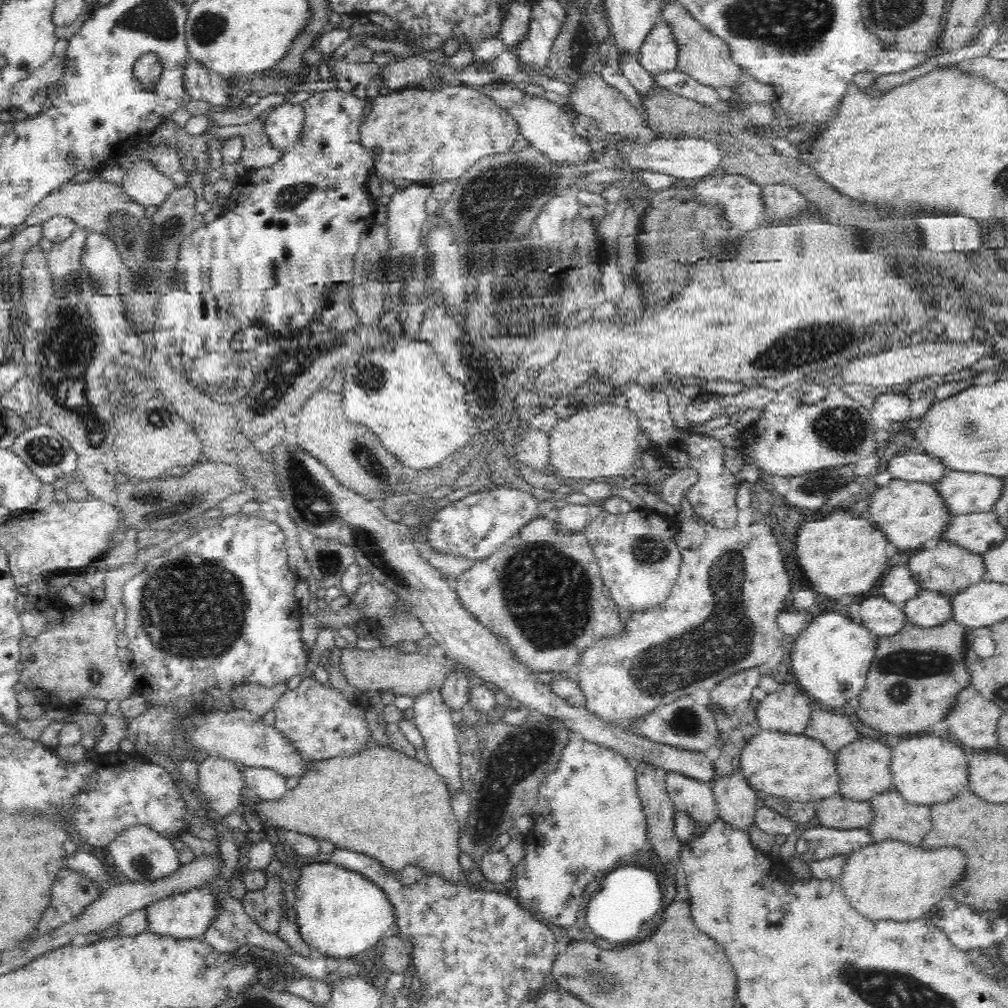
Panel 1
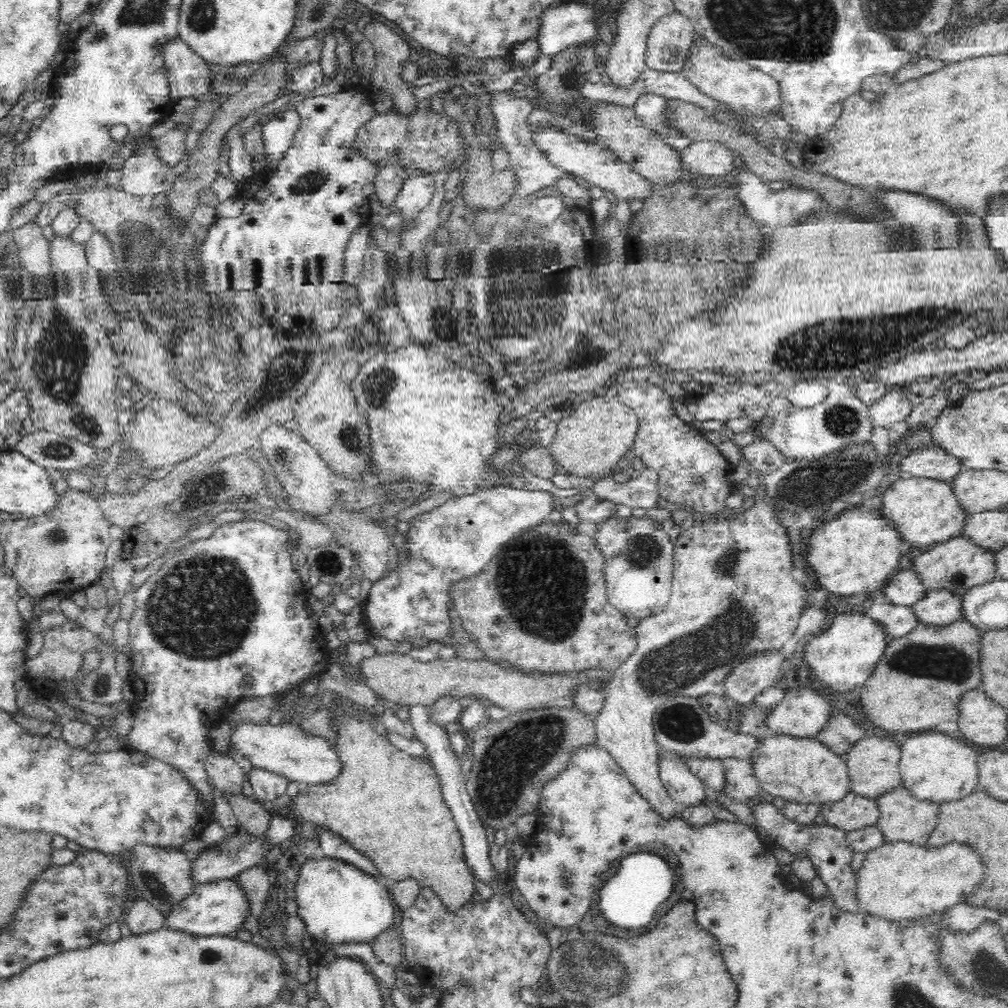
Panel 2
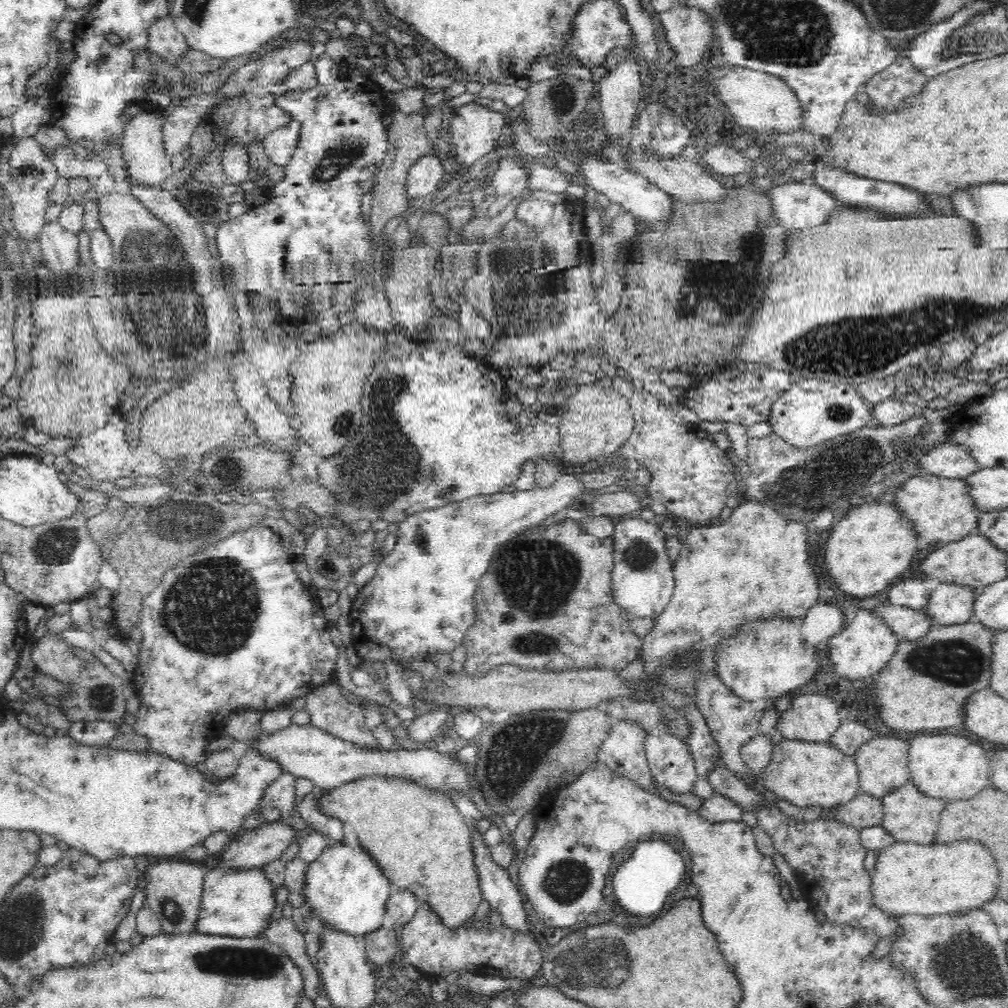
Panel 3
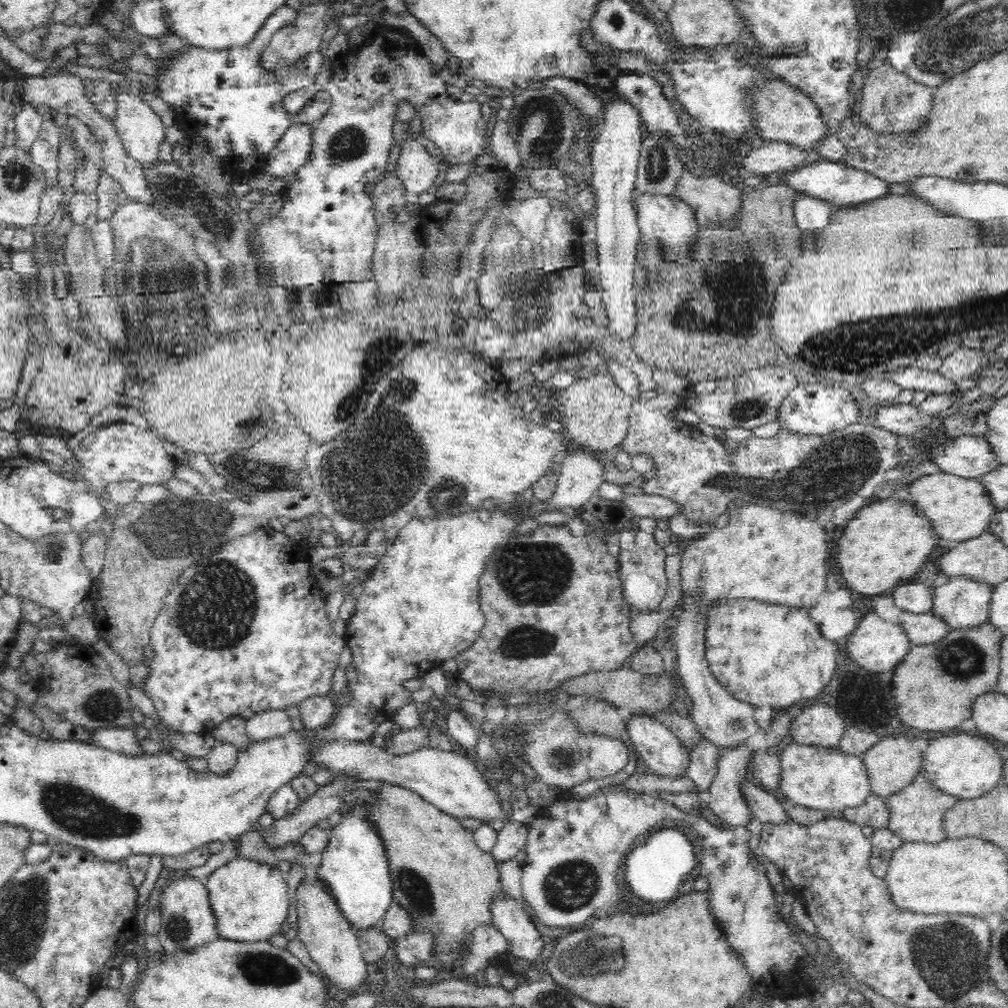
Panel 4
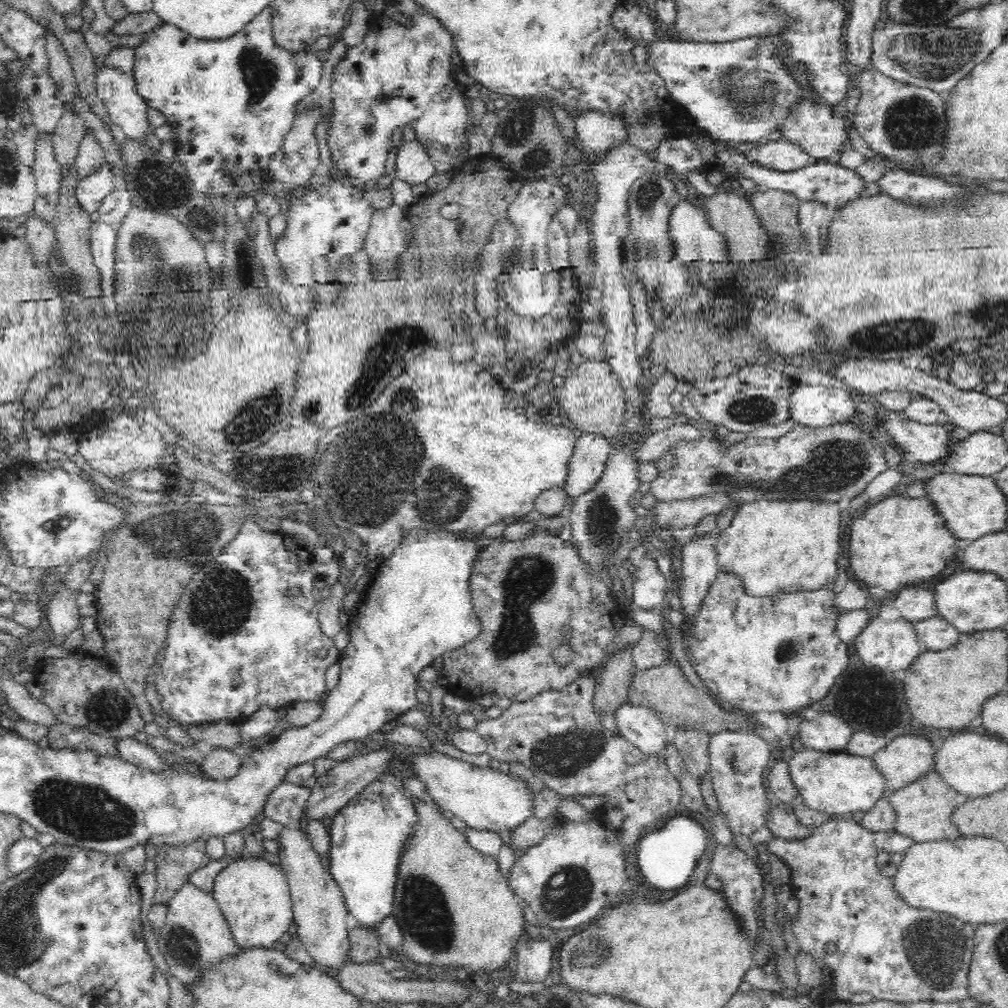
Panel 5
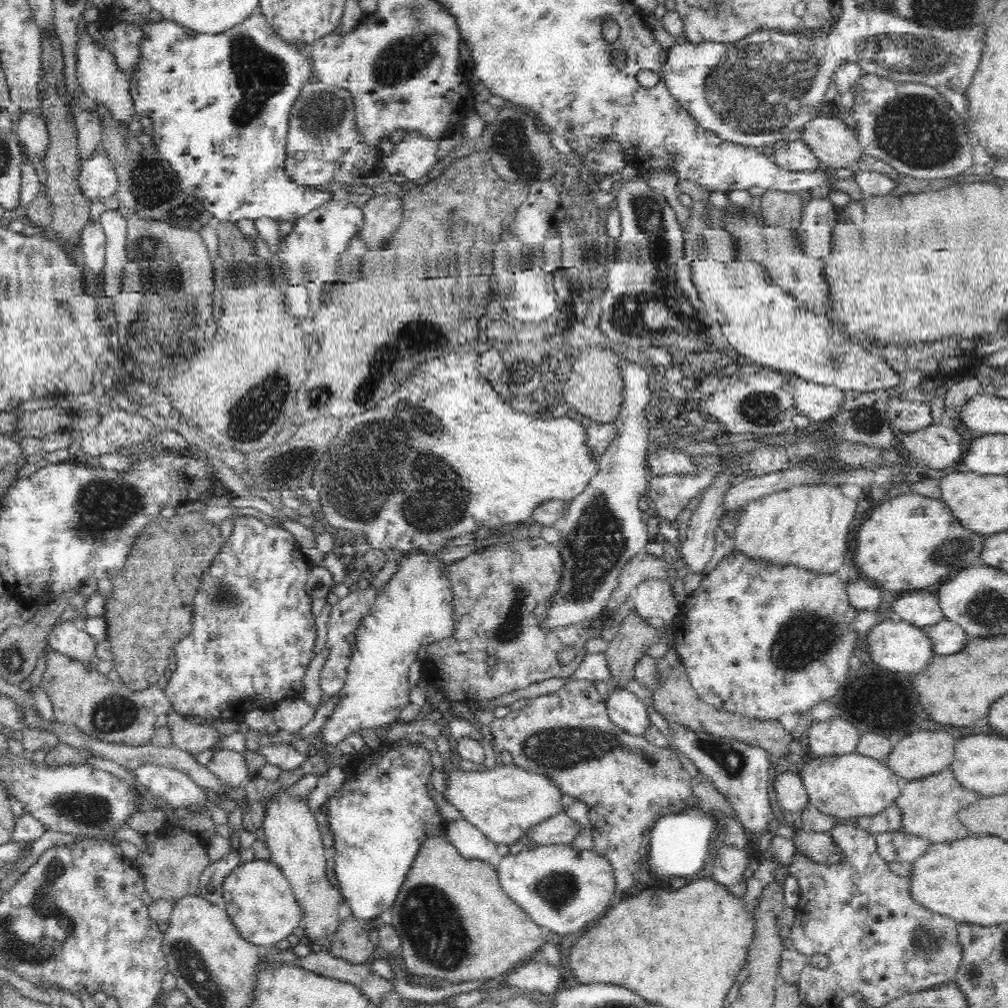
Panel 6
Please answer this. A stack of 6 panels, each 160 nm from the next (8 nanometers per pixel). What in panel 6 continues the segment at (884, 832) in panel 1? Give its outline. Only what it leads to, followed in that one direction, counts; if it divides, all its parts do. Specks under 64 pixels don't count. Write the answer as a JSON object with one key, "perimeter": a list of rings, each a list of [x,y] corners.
{"perimeter":[[[946,768],[927,777],[903,784],[894,804],[901,810],[901,831],[930,843],[943,843],[967,837],[967,828],[958,820],[958,811],[980,796],[958,784],[953,772]]]}

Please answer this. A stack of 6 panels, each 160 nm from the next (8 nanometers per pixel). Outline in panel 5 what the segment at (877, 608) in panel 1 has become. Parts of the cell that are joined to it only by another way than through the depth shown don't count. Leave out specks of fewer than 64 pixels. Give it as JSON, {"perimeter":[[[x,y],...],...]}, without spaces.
{"perimeter":[[[936,616],[913,622],[918,642],[926,651],[939,651],[952,646],[960,632],[942,617]]]}

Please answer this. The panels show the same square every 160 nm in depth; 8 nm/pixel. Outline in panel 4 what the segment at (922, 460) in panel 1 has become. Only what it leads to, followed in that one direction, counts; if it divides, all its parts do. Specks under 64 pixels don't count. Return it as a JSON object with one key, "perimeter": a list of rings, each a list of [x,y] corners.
{"perimeter":[[[980,435],[958,437],[952,444],[945,442],[942,456],[934,458],[934,464],[946,474],[977,479],[1000,466],[990,453],[988,443]]]}

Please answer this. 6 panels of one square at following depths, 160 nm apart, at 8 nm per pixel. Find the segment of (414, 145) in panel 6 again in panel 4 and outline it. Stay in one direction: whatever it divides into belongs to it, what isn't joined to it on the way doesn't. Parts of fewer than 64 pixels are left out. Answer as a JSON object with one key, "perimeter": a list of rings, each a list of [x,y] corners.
{"perimeter":[[[415,133],[406,135],[397,163],[398,177],[404,181],[406,191],[414,195],[433,188],[440,172],[438,162],[421,146],[417,136]]]}

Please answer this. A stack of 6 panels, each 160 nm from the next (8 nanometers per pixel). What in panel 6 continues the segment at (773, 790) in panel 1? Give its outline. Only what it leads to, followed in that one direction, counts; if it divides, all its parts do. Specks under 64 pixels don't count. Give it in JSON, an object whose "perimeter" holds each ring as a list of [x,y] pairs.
{"perimeter":[[[856,752],[843,755],[812,756],[809,762],[804,762],[795,769],[805,786],[809,803],[820,812],[838,818],[839,821],[853,821],[856,817],[871,817],[894,804],[899,797],[903,784],[900,779],[882,761],[864,756]]]}

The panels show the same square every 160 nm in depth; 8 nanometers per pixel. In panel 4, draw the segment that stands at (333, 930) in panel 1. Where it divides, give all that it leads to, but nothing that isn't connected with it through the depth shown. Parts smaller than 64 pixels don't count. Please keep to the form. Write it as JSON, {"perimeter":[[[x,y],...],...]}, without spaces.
{"perimeter":[[[350,807],[349,811],[343,814],[339,825],[330,831],[328,846],[319,856],[320,868],[318,868],[316,882],[320,882],[328,890],[332,901],[336,903],[336,907],[338,907],[342,917],[353,926],[356,932],[360,932],[372,930],[374,924],[380,922],[380,919],[386,915],[390,904],[393,902],[393,883],[388,861],[383,852],[383,846],[381,846],[376,829],[363,816],[354,815]]]}

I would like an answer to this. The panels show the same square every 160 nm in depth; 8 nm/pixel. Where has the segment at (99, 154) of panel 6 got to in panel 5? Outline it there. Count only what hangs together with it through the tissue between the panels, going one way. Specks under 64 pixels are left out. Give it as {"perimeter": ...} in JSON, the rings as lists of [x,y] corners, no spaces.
{"perimeter":[[[108,163],[102,164],[100,170],[92,174],[92,176],[79,178],[75,197],[80,208],[88,213],[96,212],[102,200],[110,192],[114,192],[118,184],[119,181],[112,174]]]}

